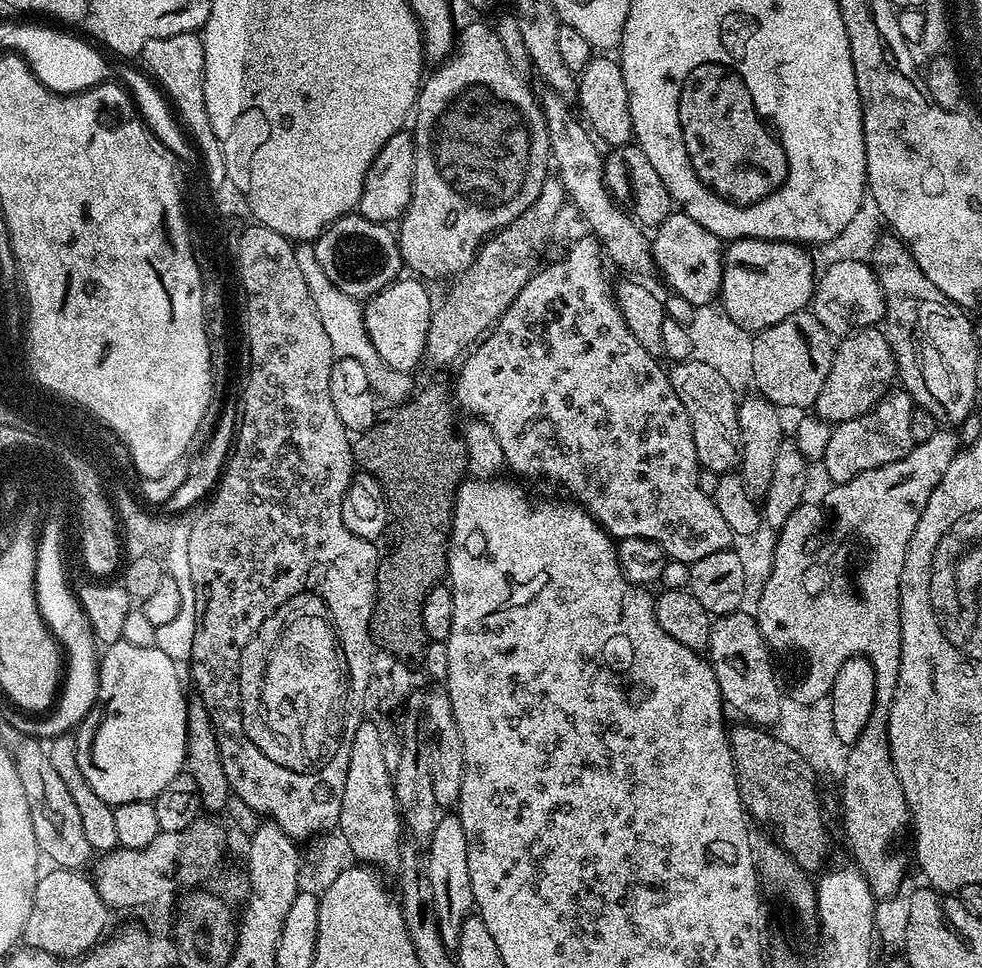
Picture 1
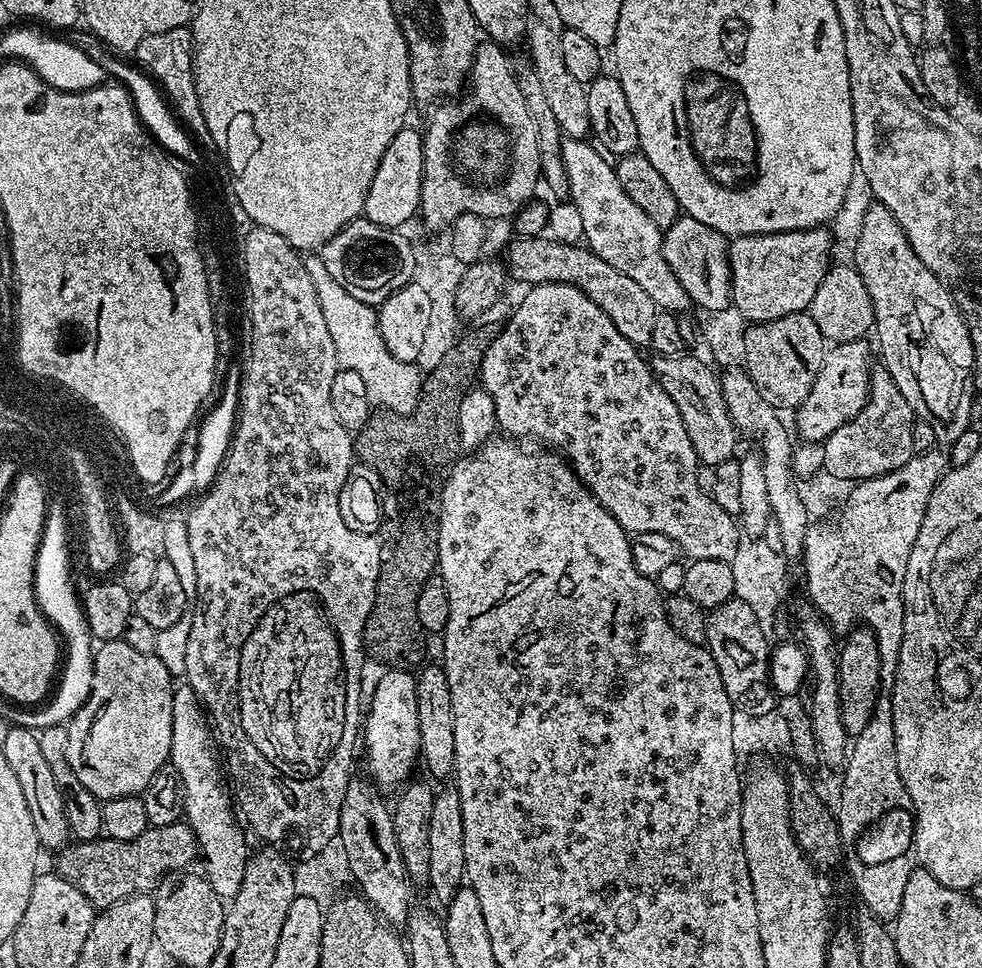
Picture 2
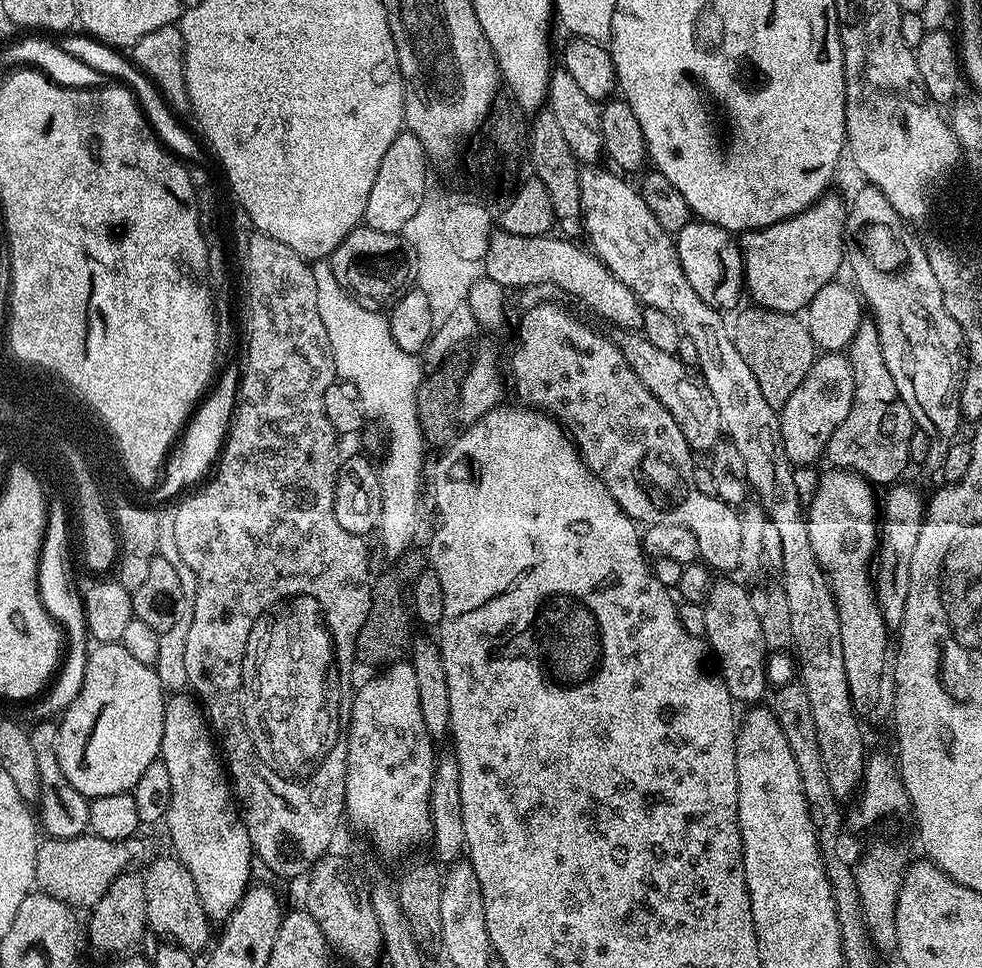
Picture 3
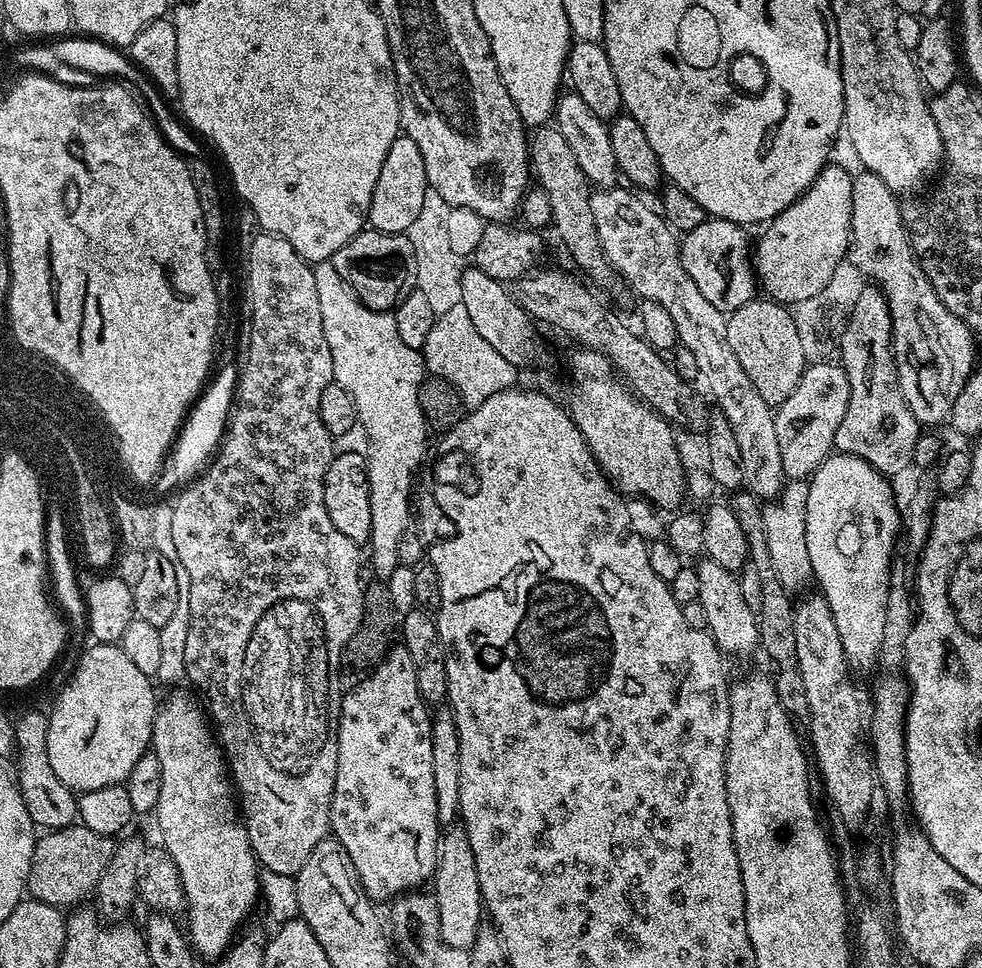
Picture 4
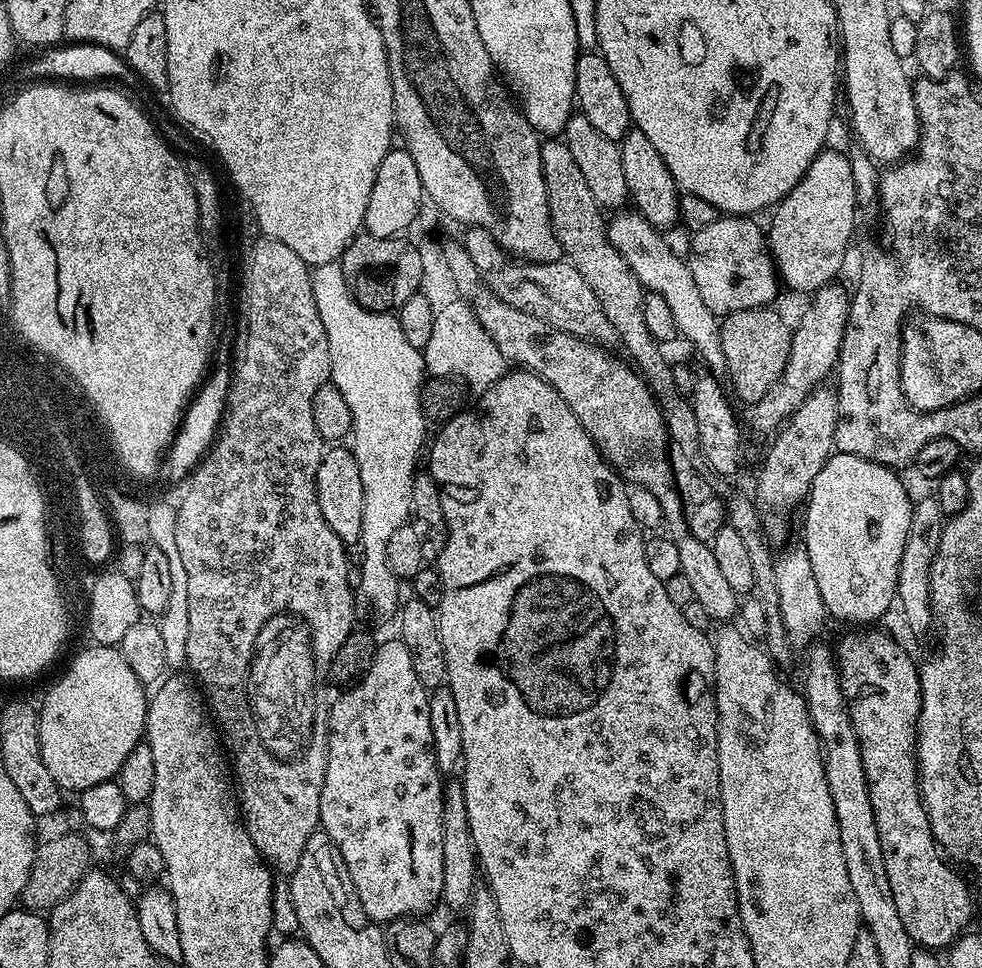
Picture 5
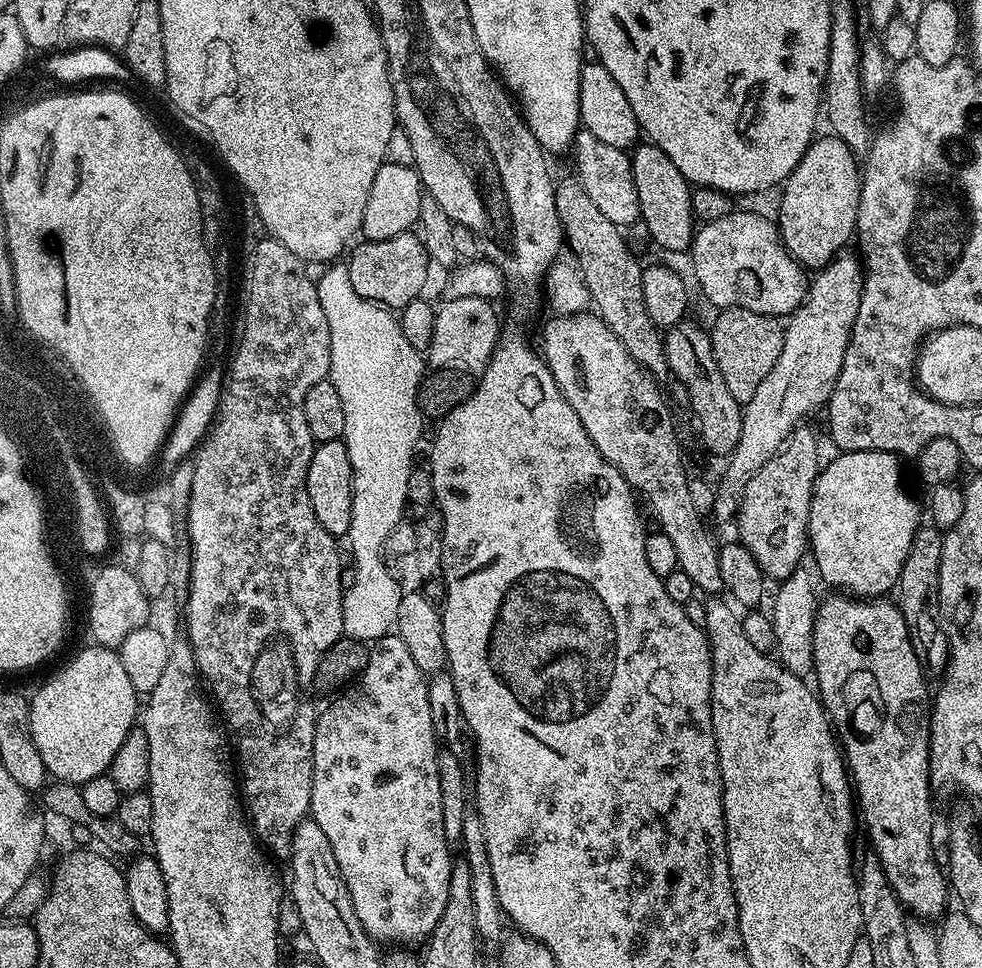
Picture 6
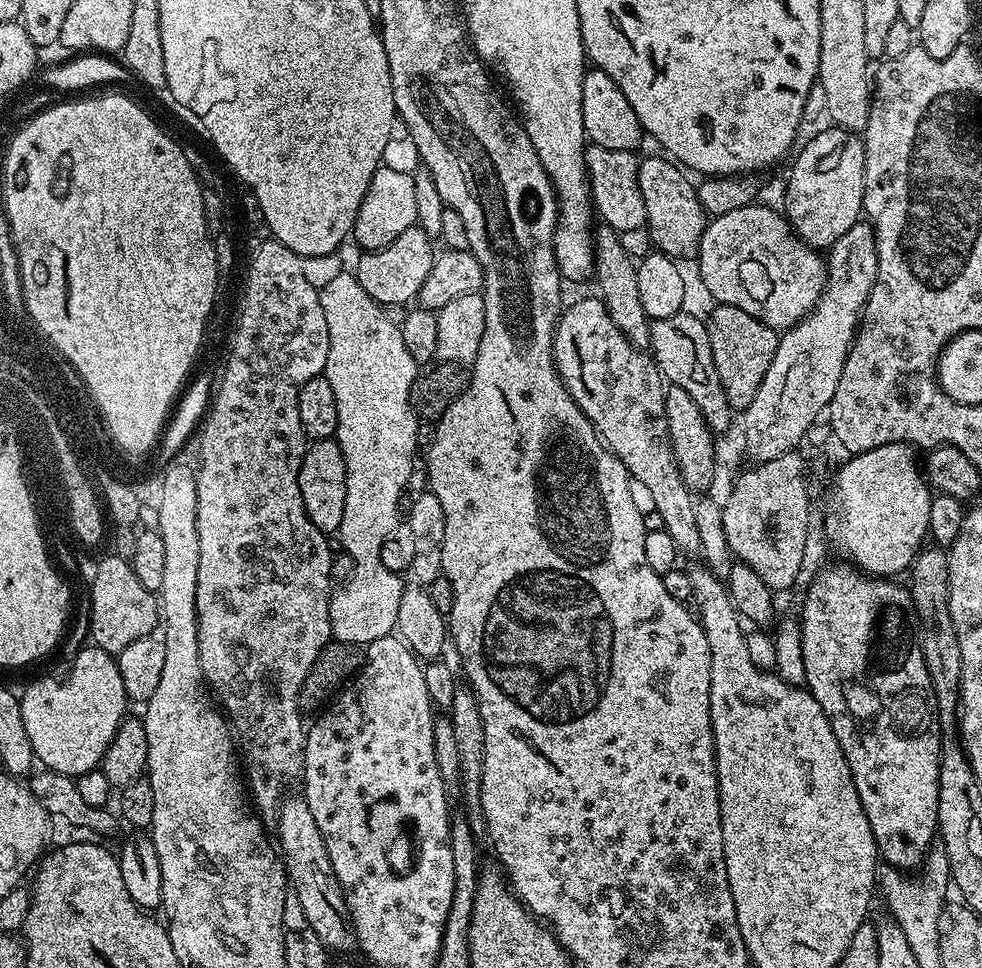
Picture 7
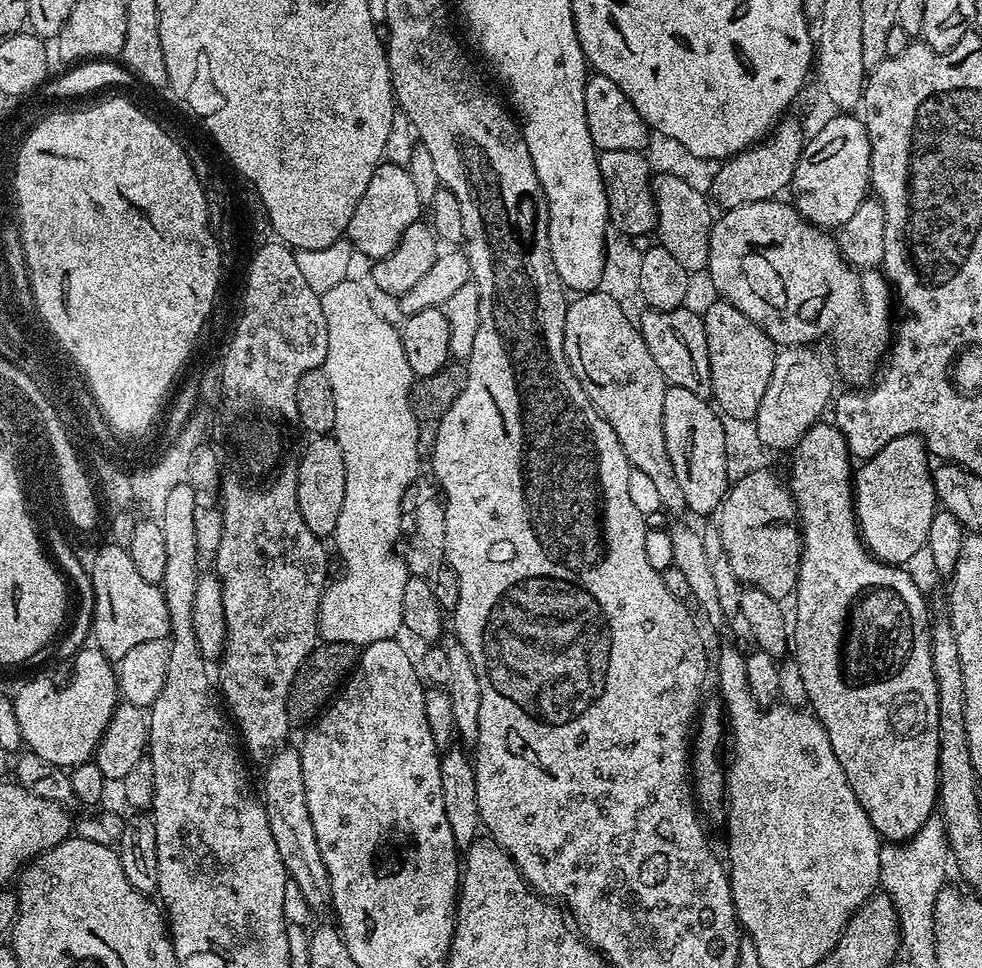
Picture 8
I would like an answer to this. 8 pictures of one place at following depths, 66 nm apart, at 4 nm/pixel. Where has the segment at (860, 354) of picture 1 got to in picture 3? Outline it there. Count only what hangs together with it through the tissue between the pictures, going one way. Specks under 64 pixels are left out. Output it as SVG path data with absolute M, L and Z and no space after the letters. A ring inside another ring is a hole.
M843 351L824 352L817 355L810 366L802 386L790 394L783 408L779 409L782 442L786 446L788 459L796 466L812 466L816 459L825 455L830 438L854 402L854 370Z

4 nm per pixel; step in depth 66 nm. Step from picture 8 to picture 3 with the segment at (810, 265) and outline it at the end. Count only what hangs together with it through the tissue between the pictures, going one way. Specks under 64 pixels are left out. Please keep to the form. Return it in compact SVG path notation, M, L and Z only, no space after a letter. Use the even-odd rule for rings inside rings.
M696 218L675 233L674 241L678 262L682 264L686 279L690 281L690 286L694 286L702 302L714 309L725 310L724 308L734 307L740 296L742 300L742 293L745 291L744 258L733 233Z

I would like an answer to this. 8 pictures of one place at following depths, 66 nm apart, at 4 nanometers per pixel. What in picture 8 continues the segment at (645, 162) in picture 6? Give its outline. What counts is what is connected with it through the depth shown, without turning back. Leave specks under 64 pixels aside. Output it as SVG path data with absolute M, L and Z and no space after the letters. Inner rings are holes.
M668 173L653 175L652 190L656 198L654 236L660 239L657 240L659 247L665 248L689 274L703 273L708 267L710 234L714 223L714 208L709 197L682 178Z

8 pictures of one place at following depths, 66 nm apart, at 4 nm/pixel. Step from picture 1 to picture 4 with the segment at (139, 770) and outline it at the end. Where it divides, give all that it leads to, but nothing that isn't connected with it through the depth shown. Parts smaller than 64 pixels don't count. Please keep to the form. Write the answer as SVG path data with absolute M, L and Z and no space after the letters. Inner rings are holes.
M93 643L91 647L81 654L68 685L61 690L52 712L47 713L46 754L50 754L50 766L54 774L58 774L58 782L77 794L102 790L102 786L114 786L127 781L138 758L149 751L158 707L158 695L152 689L153 677L142 674L142 670L138 670L138 666L126 658L119 646Z

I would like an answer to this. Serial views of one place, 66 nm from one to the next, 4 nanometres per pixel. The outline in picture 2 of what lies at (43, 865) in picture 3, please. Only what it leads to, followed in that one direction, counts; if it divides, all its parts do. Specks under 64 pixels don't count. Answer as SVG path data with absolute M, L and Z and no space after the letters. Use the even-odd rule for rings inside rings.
M187 823L170 826L149 826L133 840L97 838L69 843L59 849L55 871L66 882L78 888L92 903L93 908L103 910L121 904L137 894L148 894L165 876L179 873L192 859L197 859L198 843Z

